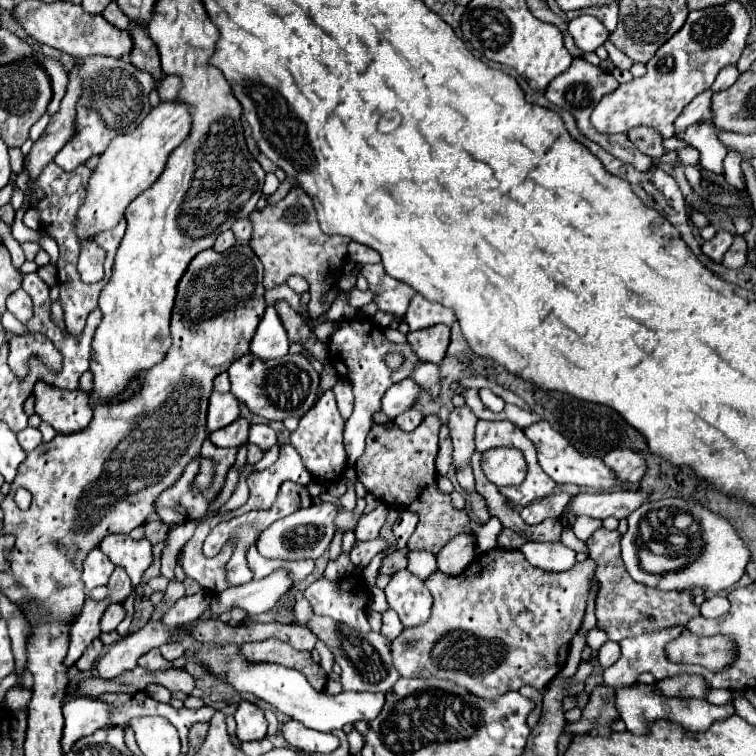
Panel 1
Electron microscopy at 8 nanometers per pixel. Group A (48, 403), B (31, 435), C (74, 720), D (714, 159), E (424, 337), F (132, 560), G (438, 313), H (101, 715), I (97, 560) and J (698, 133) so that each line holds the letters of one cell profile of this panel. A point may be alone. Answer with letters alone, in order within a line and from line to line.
A
B
C H
D J
E
F
G
I

